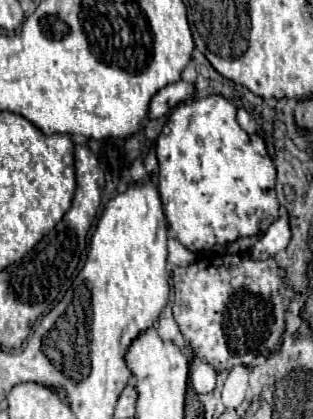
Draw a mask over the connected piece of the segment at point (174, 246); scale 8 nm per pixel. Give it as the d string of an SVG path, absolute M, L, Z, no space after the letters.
M168 238L168 262L174 266L190 266L196 260L196 254L184 248L176 238Z

